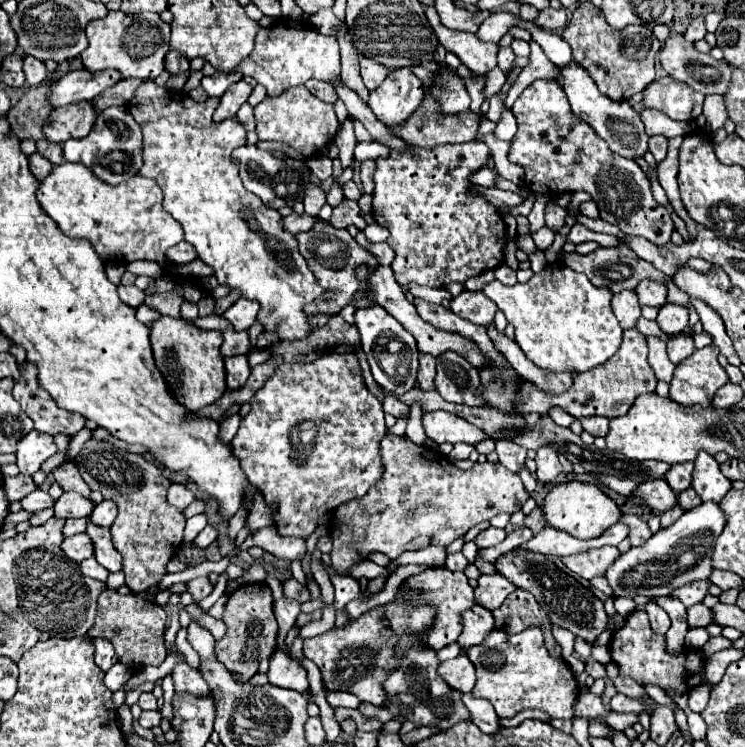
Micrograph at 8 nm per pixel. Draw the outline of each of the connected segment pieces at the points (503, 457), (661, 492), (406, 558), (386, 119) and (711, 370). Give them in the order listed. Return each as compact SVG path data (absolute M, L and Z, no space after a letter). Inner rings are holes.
M498 441L496 443L496 453L498 453L498 459L500 463L510 469L510 471L520 471L524 467L524 461L526 461L526 449L516 445L516 443L510 443L510 441Z
M654 479L654 481L642 483L634 491L634 495L642 497L650 509L654 509L654 511L658 509L660 513L670 509L670 507L674 507L674 505L678 505L676 493L670 489L670 485L664 479Z
M426 547L422 551L406 553L406 555L402 555L394 563L400 563L400 565L406 565L406 563L426 563L426 565L432 565L432 567L442 567L444 561L446 561L446 549L444 547Z
M394 69L380 87L370 93L368 107L384 125L404 123L424 99L422 81L412 69Z
M708 345L704 349L696 349L688 359L676 365L670 381L670 399L680 405L708 407L714 393L726 383L728 375L718 363L718 347Z

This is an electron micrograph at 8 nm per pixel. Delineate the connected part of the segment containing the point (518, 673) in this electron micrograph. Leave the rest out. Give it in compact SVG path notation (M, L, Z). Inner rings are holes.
M528 627L516 635L494 629L482 645L468 647L464 653L476 669L476 685L472 695L488 699L498 717L514 717L522 709L532 707L546 711L552 719L574 717L574 701L578 695L576 677L562 659L548 655L542 641L542 631L538 631L538 627Z

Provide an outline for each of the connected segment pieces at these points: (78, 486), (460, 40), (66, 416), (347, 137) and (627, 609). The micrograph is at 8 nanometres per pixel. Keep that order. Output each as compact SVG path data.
M66 461L64 465L60 465L60 467L54 471L54 479L58 481L58 485L60 485L64 491L76 491L76 493L80 493L82 497L88 497L88 495L90 495L90 487L88 487L86 481L80 477L80 471L78 471L78 467L76 467L72 461Z
M434 5L426 7L426 17L438 35L440 45L444 45L446 51L454 53L470 71L484 75L496 67L496 53L498 53L496 43L484 43L474 33L452 31L452 29L444 27L440 23L440 17L438 17Z
M24 361L20 365L20 379L14 385L14 399L34 421L34 429L46 435L54 437L64 433L70 437L86 425L86 419L80 413L64 411L54 403L54 399L50 399L50 393L38 383L38 369L34 363Z
M346 119L340 129L338 129L338 135L334 137L334 143L338 145L340 149L340 165L342 169L350 167L352 159L354 159L354 145L356 145L356 137L354 137L354 125L350 125L350 119Z
M626 597L614 599L614 605L616 605L616 611L618 611L622 617L628 617L628 615L632 615L632 613L636 611L634 599L626 599Z

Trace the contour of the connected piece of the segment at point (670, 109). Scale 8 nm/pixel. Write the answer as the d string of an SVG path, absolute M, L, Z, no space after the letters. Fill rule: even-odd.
M662 77L644 89L644 105L654 107L676 121L690 121L702 113L704 95L678 83L672 77Z

